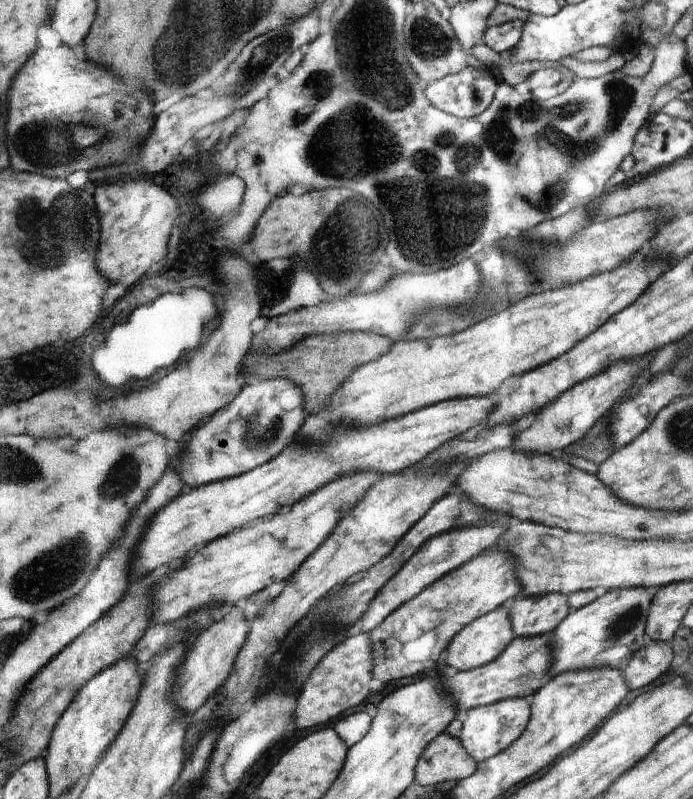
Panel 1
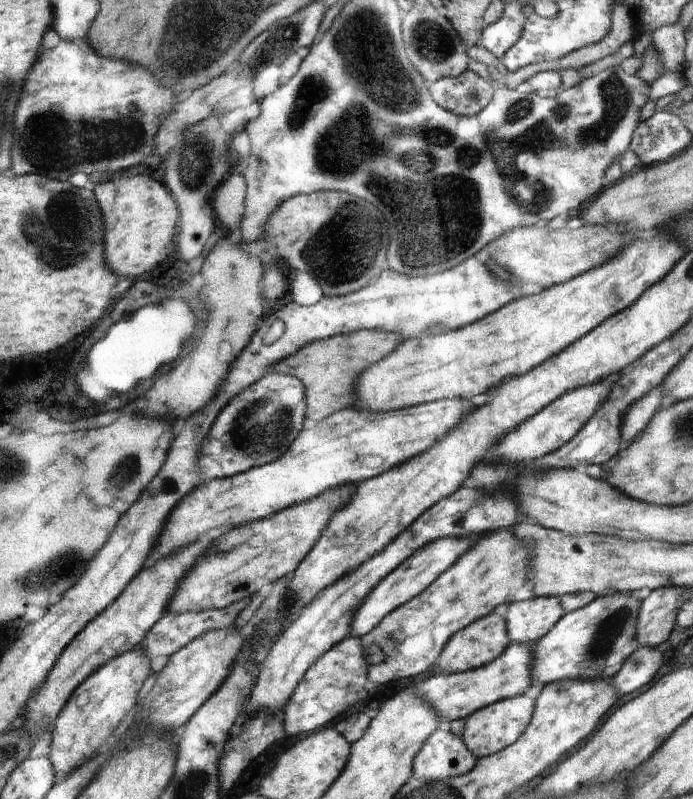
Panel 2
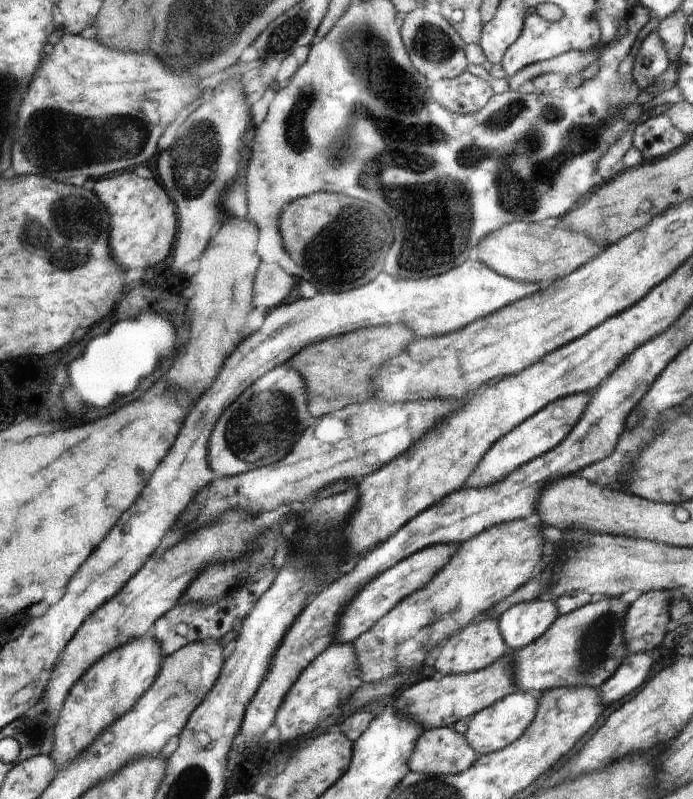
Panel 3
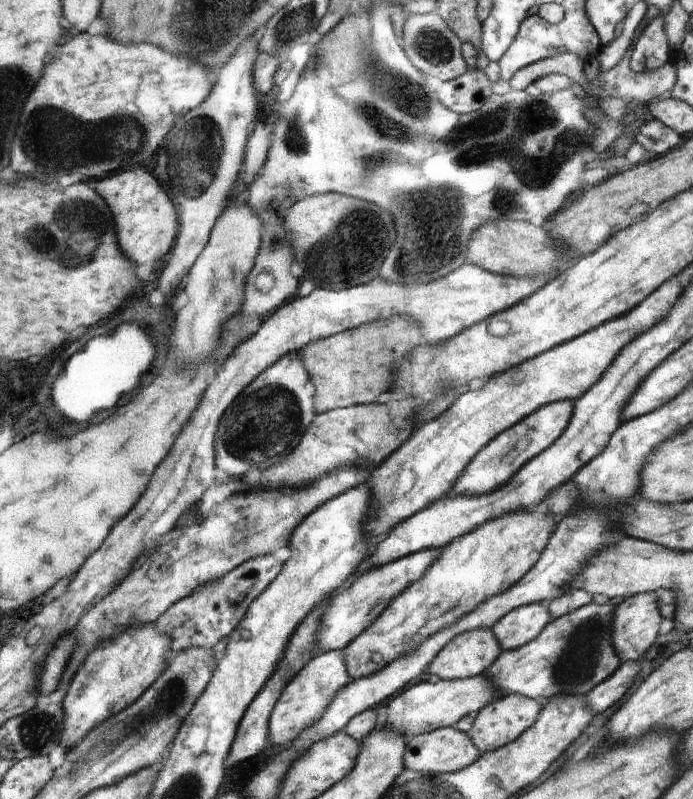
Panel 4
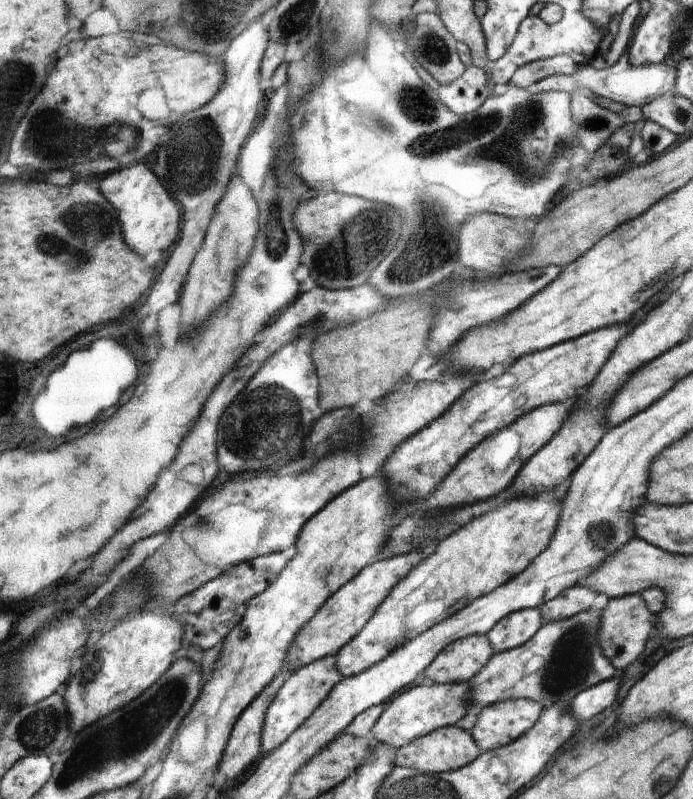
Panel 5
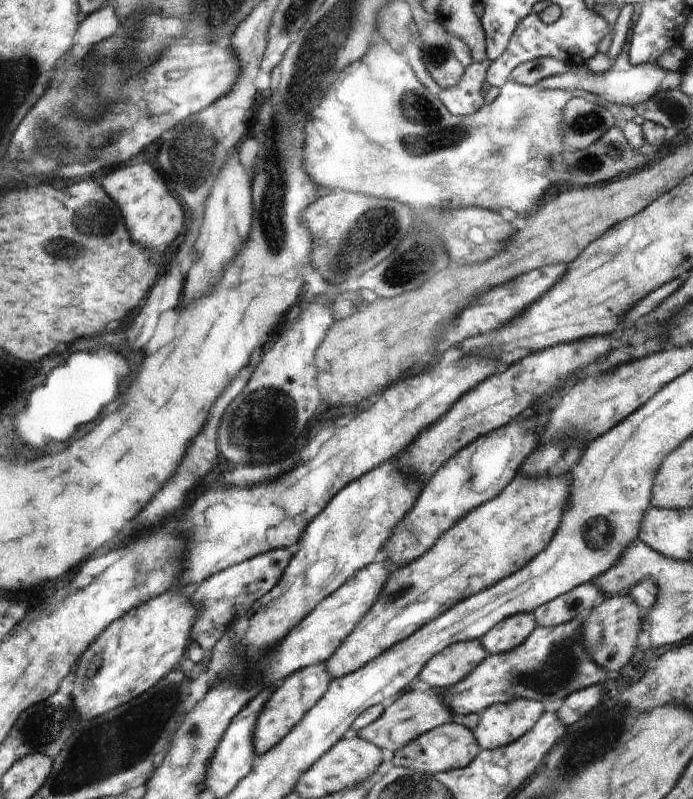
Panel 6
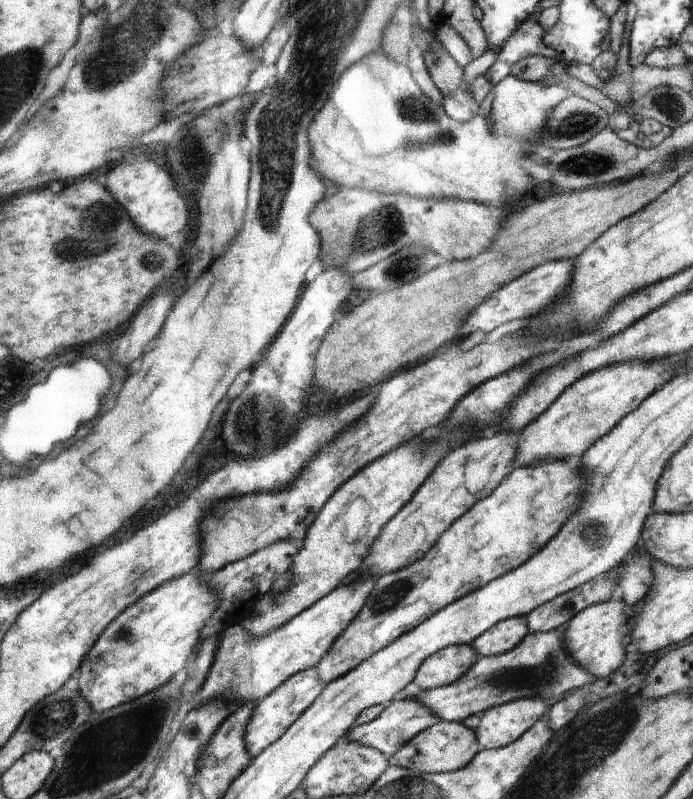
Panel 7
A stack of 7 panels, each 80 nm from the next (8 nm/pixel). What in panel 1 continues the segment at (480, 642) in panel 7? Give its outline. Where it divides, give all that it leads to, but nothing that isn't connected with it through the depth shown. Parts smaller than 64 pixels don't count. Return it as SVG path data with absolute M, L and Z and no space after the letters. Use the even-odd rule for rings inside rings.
M550 593L514 599L510 612L515 636L533 637L556 629L569 616L570 606L567 595Z

